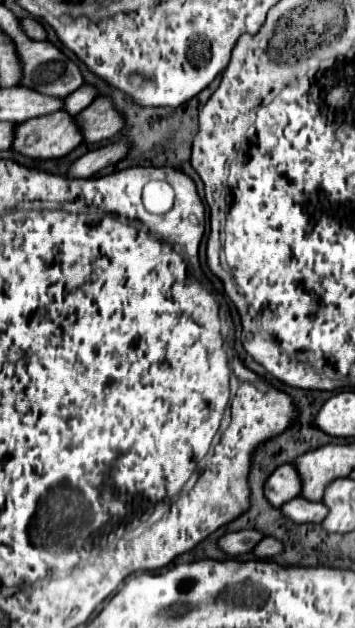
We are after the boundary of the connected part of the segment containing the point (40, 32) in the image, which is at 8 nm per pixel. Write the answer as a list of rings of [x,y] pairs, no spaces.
[[[31,17],[19,19],[19,27],[21,27],[21,31],[23,31],[29,39],[33,39],[33,41],[43,41],[43,39],[47,37],[45,29],[41,27],[41,23],[35,21],[35,19],[31,19]]]

